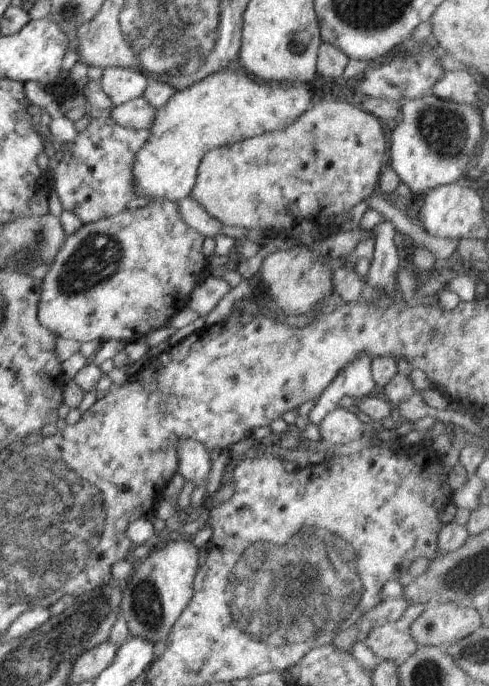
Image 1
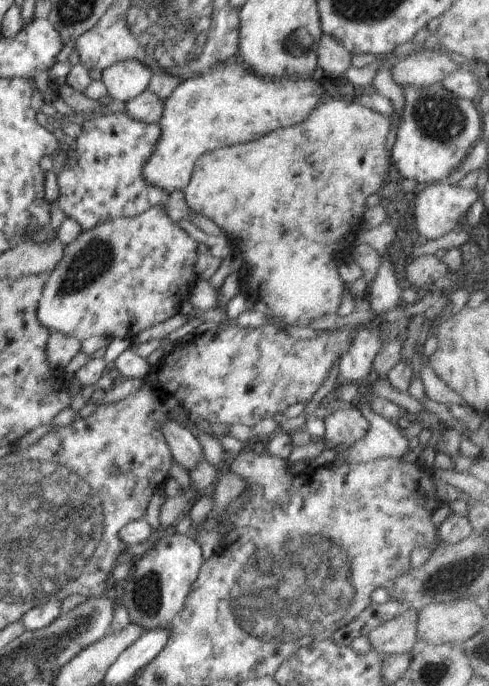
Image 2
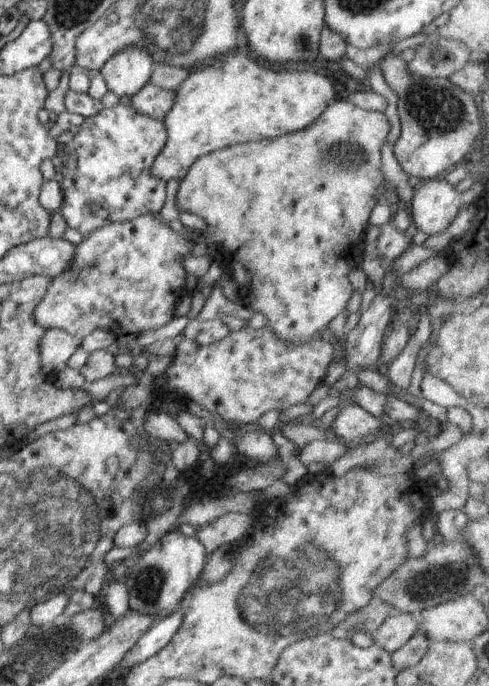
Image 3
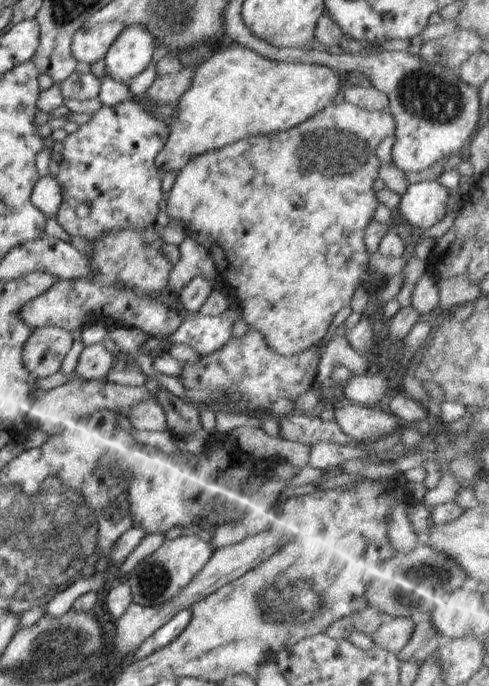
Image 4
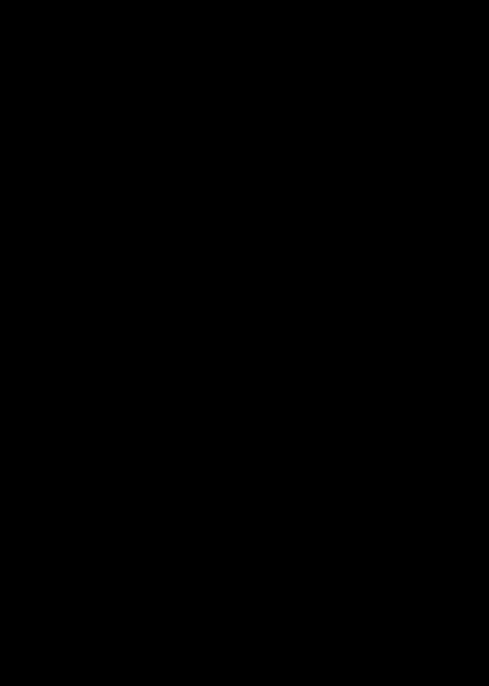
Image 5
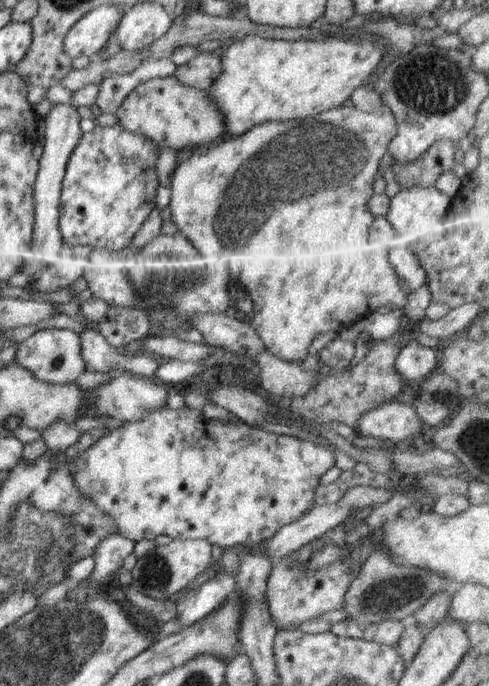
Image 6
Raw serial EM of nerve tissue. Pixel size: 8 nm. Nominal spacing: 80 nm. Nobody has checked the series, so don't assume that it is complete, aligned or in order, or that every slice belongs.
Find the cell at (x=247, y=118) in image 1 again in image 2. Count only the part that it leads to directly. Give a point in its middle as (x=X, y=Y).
(x=230, y=105)

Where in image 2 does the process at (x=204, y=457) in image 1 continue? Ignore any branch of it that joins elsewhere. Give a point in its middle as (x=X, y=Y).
(x=187, y=452)

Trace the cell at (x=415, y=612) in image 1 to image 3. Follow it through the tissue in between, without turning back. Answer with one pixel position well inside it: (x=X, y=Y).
(x=397, y=630)

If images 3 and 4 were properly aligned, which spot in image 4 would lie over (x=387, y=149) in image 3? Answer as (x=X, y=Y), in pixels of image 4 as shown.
(x=383, y=147)

